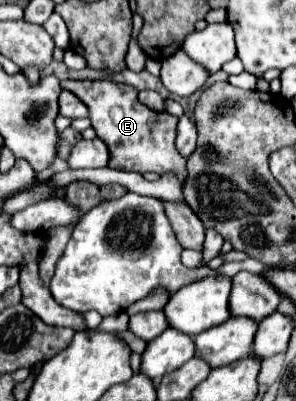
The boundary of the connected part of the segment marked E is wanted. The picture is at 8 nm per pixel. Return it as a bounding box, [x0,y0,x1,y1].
[60,80,186,184]

